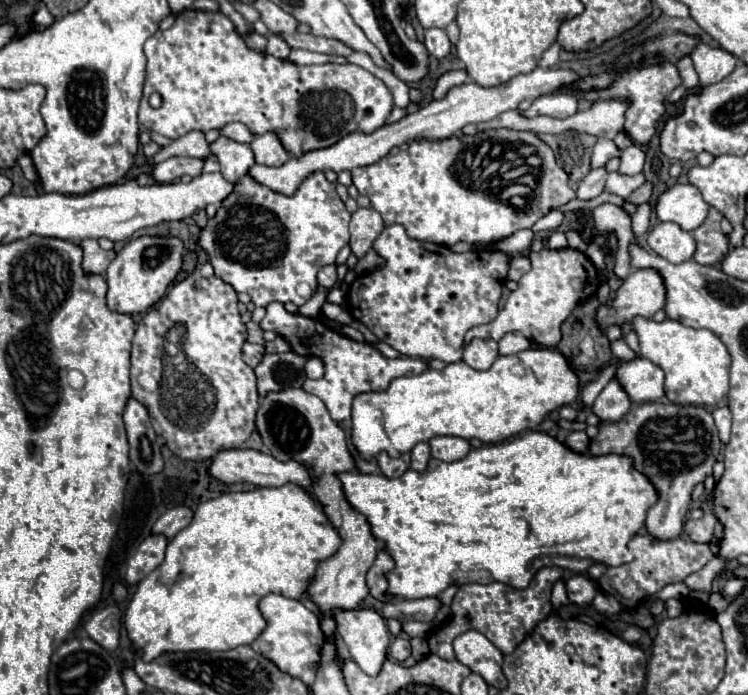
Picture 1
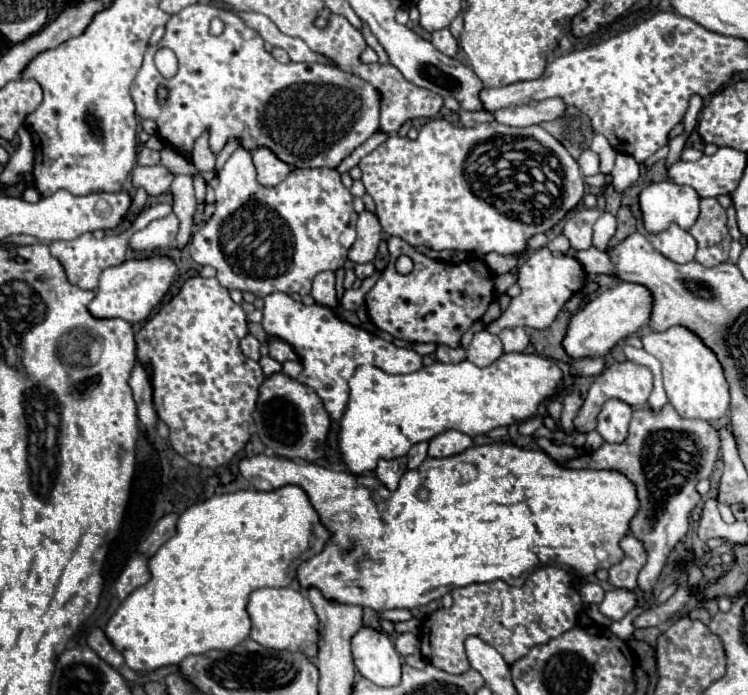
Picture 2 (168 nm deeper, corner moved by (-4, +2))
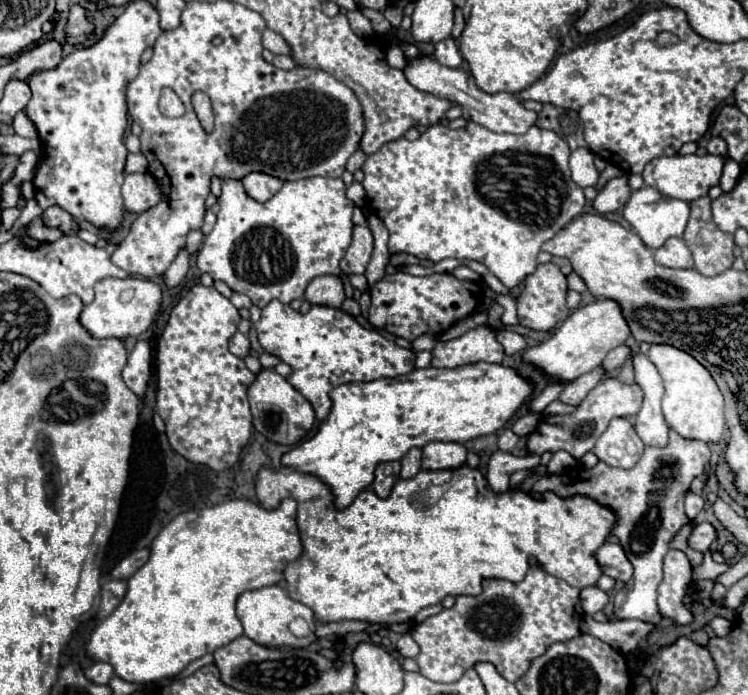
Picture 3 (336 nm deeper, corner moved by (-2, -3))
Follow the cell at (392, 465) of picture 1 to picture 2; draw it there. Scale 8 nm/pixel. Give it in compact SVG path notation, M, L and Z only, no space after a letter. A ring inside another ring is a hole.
M380 460L378 468L376 468L376 476L378 480L388 488L388 490L396 490L400 476L406 472L406 466L400 460Z

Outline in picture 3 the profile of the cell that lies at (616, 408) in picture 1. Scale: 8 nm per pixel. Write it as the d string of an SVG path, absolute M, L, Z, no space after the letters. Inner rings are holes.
M612 419L608 429L600 435L596 441L594 453L600 461L604 461L610 467L622 467L630 469L636 465L638 457L644 451L644 443L634 431L634 425L630 419Z

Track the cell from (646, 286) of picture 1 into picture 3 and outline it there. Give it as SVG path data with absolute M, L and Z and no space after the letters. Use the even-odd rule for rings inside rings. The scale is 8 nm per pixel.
M598 299L590 305L572 311L570 317L562 321L558 329L554 329L550 339L542 341L536 347L526 349L524 361L536 365L538 369L552 375L554 379L574 381L580 375L596 369L602 363L602 359L608 355L608 351L624 345L630 335L632 333L628 331L628 323L624 323L620 305L612 303L612 299Z

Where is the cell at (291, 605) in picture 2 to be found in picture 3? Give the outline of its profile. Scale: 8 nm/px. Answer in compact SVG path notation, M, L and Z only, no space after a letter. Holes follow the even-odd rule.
M270 585L264 589L242 593L238 603L236 603L236 611L238 611L238 607L240 607L238 615L240 615L240 621L244 625L244 635L250 637L252 641L256 641L258 645L264 645L264 647L308 647L310 643L316 641L316 635L314 635L314 629L318 625L316 615L312 615L312 609L304 607L302 603L296 603L280 585ZM296 617L302 617L308 621L314 639L306 639L306 637L298 639L290 633L288 625Z

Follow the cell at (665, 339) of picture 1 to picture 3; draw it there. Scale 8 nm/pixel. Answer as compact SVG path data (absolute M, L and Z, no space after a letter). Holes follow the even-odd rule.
M650 345L648 359L656 365L664 379L666 393L662 399L662 411L666 423L682 437L700 439L706 443L718 441L724 433L724 397L710 371L692 355L672 345Z

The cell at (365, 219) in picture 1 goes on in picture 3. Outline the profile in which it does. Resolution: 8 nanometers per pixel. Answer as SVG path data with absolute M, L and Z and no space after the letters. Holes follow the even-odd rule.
M356 225L354 235L352 235L352 245L348 247L344 259L340 261L340 269L348 275L364 273L372 255L372 247L374 247L374 239L368 225Z

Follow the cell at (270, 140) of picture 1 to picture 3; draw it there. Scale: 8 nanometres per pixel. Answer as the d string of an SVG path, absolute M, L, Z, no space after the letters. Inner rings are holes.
M252 171L242 179L246 193L256 199L256 201L268 201L276 191L280 191L280 187L284 185L282 179L276 179L272 175L264 175L260 171Z

